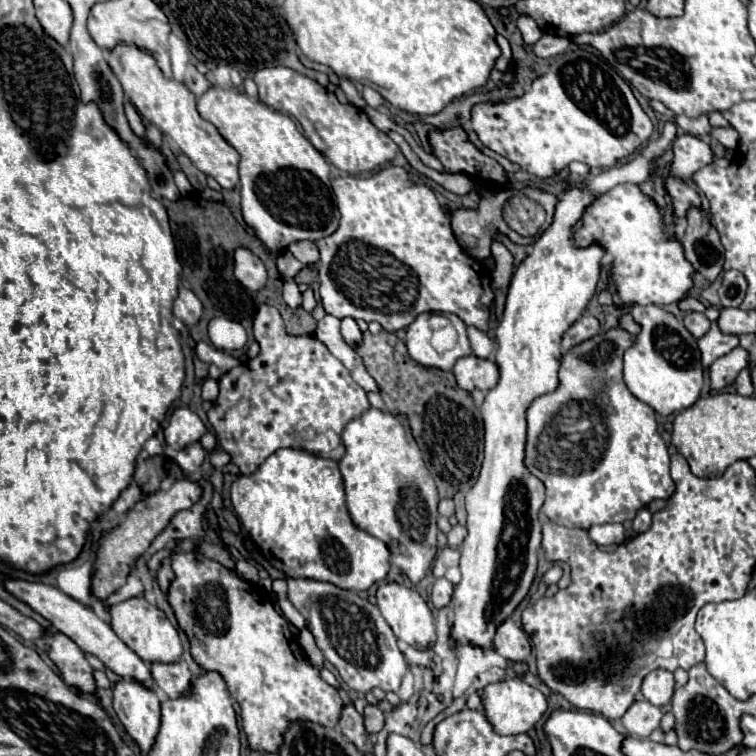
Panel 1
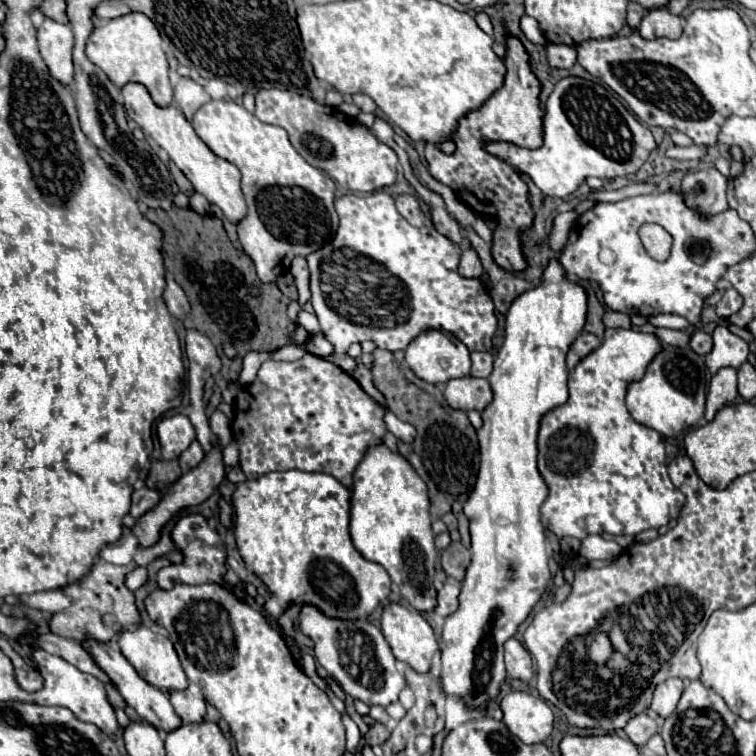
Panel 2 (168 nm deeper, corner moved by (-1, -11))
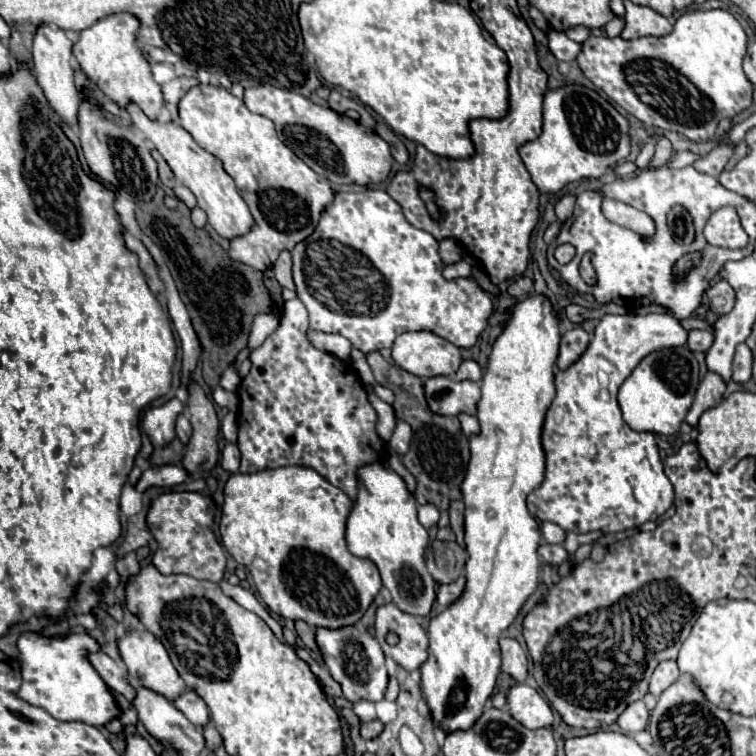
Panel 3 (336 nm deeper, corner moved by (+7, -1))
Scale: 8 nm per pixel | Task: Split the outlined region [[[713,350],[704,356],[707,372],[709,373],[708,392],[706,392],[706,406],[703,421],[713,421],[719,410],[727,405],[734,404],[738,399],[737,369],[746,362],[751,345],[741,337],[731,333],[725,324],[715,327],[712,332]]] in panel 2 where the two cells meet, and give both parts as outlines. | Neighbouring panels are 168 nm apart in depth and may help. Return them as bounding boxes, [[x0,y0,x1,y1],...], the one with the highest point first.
[[704,324,751,375],[703,367,739,421]]

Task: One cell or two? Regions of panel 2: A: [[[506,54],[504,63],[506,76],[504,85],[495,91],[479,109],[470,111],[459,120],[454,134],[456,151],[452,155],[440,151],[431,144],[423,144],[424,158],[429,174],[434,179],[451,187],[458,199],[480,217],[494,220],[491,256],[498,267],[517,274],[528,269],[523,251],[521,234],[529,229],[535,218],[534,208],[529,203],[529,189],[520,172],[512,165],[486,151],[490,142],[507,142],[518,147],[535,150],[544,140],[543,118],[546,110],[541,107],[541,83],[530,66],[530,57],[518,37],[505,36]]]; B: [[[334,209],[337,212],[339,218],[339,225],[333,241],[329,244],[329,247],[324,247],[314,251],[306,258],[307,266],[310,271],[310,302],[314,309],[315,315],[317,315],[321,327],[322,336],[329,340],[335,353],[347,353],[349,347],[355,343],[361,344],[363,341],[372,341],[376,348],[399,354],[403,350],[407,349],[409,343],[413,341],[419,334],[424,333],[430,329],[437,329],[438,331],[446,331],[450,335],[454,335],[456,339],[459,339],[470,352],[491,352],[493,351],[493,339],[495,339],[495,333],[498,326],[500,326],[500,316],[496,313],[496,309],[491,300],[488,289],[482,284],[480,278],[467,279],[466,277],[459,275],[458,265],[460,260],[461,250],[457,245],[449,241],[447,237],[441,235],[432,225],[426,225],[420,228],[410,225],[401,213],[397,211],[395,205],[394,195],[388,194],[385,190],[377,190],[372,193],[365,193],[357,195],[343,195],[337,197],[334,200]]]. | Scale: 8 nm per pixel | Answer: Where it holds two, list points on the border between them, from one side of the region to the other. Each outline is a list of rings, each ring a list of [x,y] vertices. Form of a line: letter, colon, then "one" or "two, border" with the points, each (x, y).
A: one
B: one

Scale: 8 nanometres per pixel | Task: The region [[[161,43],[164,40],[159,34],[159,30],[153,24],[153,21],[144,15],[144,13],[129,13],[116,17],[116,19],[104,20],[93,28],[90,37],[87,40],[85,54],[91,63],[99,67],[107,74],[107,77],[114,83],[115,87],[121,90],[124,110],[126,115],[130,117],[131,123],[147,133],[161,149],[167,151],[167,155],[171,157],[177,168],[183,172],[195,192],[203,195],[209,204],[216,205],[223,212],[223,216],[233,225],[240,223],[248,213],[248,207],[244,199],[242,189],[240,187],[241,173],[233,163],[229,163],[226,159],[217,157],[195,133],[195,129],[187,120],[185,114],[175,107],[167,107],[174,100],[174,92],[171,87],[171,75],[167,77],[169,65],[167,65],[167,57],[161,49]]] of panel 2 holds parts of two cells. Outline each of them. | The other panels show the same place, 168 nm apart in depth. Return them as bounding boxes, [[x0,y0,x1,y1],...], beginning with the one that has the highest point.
[[85,13,174,108],[121,83,248,225]]

